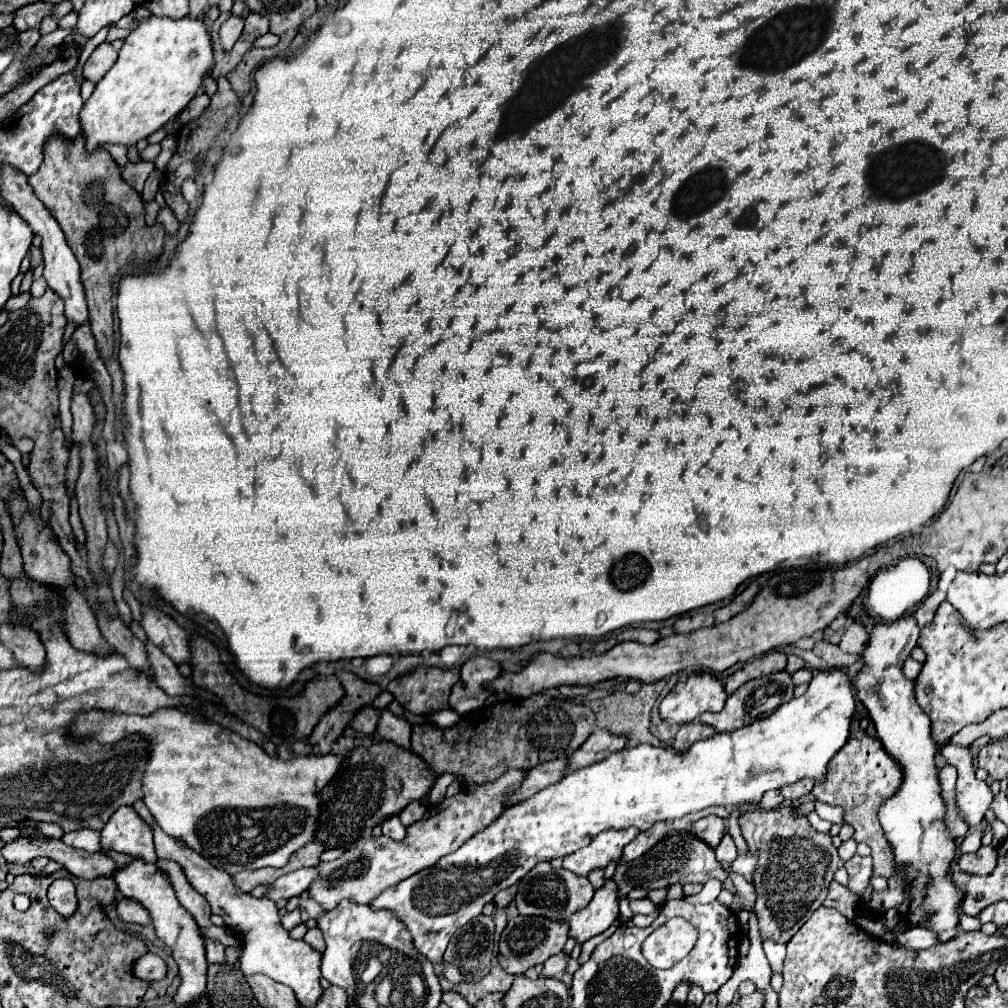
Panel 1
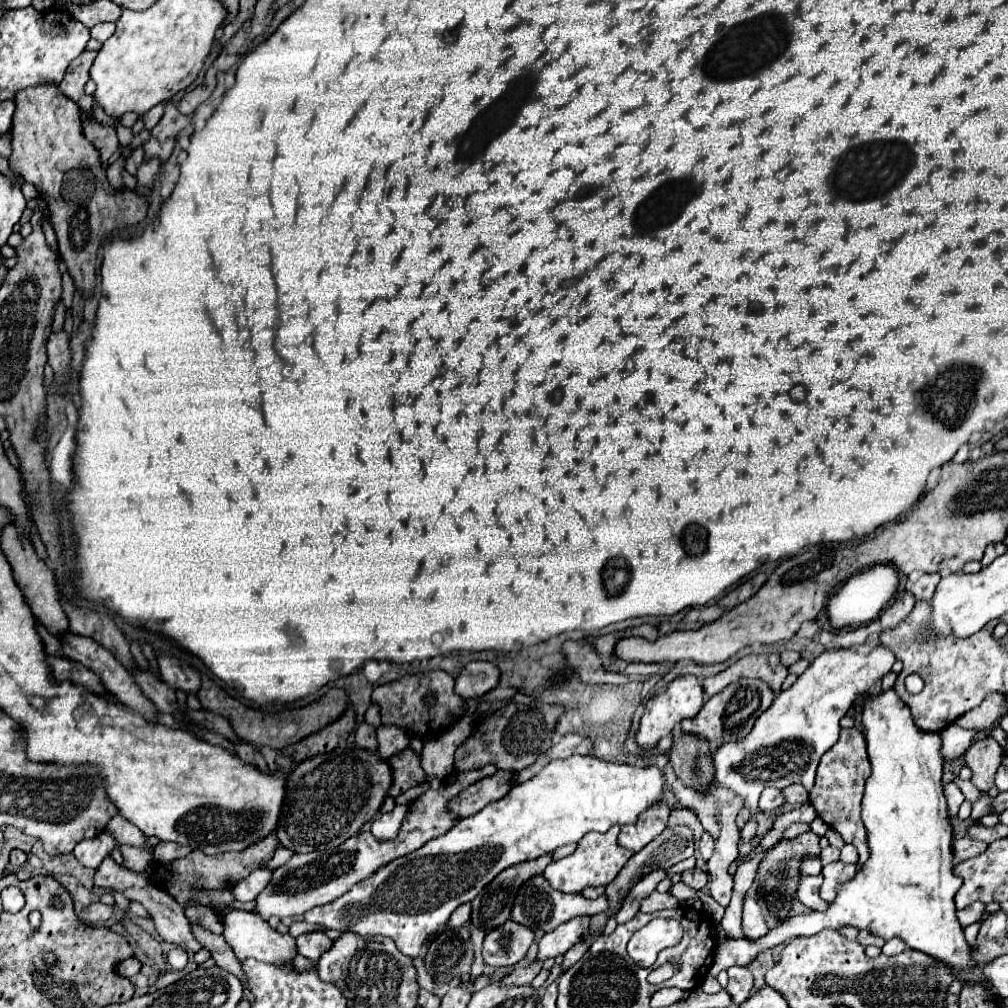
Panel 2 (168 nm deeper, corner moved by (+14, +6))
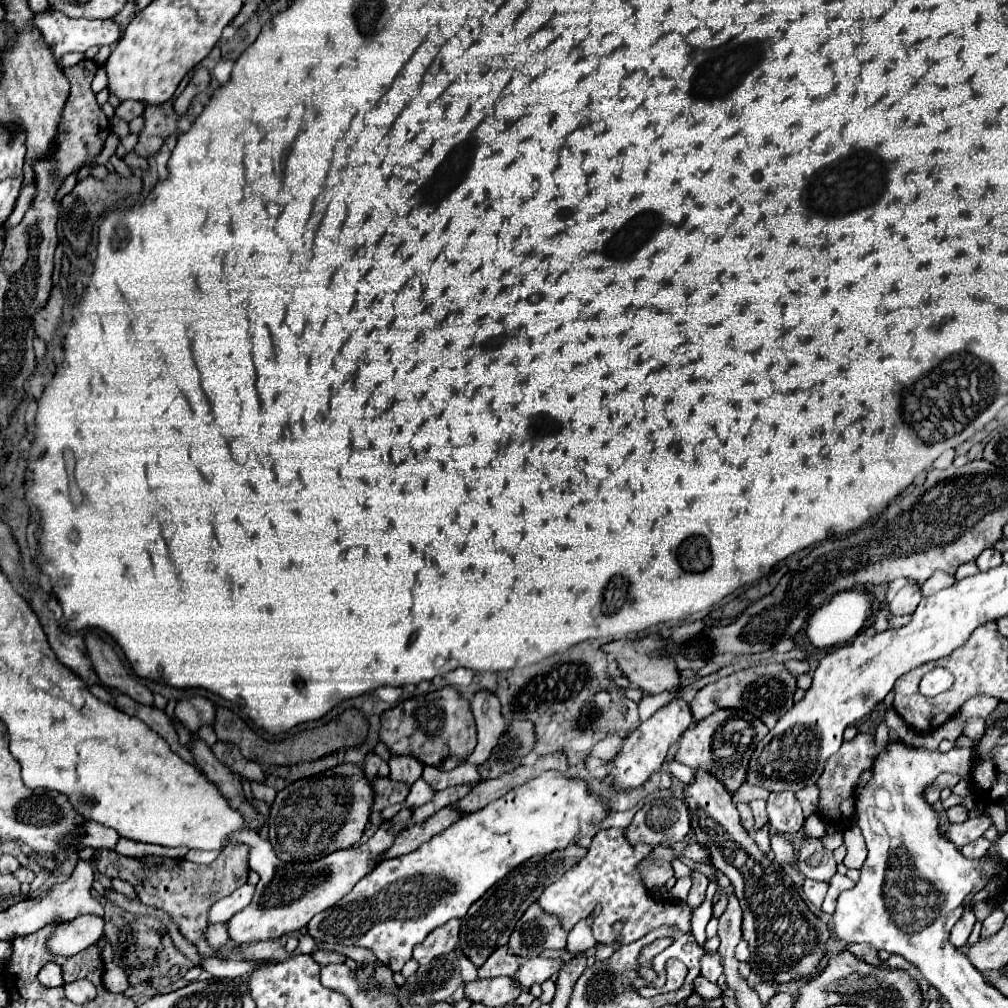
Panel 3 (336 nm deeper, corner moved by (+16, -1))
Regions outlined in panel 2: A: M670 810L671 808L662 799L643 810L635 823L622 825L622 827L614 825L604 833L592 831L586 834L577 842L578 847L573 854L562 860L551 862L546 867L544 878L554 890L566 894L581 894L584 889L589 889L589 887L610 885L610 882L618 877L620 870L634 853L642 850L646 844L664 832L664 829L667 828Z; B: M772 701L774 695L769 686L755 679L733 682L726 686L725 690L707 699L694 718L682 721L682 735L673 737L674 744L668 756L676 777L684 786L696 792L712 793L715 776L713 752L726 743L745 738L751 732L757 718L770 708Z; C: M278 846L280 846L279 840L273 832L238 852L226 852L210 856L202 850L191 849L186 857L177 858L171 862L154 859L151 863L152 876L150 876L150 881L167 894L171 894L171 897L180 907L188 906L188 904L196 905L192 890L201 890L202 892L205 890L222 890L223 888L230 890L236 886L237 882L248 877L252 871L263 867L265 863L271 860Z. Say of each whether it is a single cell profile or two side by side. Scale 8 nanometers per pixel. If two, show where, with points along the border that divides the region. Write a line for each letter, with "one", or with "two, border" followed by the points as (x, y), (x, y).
A: two, border (621, 827), (617, 835), (617, 841), (623, 847), (634, 852)
B: two, border (682, 734), (692, 734), (703, 738), (708, 743), (712, 752)
C: one

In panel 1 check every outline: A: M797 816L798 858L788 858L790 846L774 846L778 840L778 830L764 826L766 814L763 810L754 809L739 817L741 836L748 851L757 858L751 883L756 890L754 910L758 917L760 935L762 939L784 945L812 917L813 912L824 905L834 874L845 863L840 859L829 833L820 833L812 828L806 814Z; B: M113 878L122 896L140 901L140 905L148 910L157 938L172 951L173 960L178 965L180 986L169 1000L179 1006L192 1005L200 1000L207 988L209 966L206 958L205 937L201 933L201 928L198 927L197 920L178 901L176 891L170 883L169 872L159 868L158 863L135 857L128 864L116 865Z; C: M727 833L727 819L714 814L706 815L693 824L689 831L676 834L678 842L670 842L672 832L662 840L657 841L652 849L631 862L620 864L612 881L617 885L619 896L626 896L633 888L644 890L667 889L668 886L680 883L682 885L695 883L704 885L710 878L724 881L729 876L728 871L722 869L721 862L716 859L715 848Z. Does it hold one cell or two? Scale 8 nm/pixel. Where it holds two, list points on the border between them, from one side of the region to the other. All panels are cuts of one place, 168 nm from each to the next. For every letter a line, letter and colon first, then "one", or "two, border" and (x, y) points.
A: one
B: one
C: two, border (688, 831), (698, 835), (714, 849)

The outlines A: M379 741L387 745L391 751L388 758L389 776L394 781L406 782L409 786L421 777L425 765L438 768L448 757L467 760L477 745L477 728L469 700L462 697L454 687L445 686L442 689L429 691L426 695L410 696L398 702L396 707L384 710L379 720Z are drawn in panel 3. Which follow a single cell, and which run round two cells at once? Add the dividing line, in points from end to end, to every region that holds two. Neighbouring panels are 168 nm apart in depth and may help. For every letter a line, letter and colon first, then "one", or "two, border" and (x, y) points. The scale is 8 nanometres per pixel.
A: two, border (391, 754), (407, 754), (413, 756), (424, 765)

